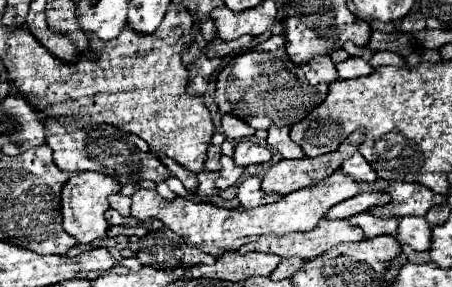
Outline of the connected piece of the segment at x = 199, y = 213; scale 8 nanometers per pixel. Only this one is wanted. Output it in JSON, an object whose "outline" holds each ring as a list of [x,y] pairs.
{"outline":[[[333,172],[329,178],[321,180],[315,186],[297,190],[289,196],[283,196],[279,202],[265,204],[255,210],[227,210],[213,204],[195,204],[185,198],[175,198],[173,202],[169,202],[161,198],[157,190],[137,190],[133,194],[131,214],[141,222],[149,218],[161,220],[167,228],[185,238],[189,244],[217,258],[225,252],[239,250],[239,240],[247,236],[285,236],[289,232],[309,232],[317,228],[317,222],[325,218],[329,208],[357,194],[359,194],[359,184],[351,176],[343,172]]]}

